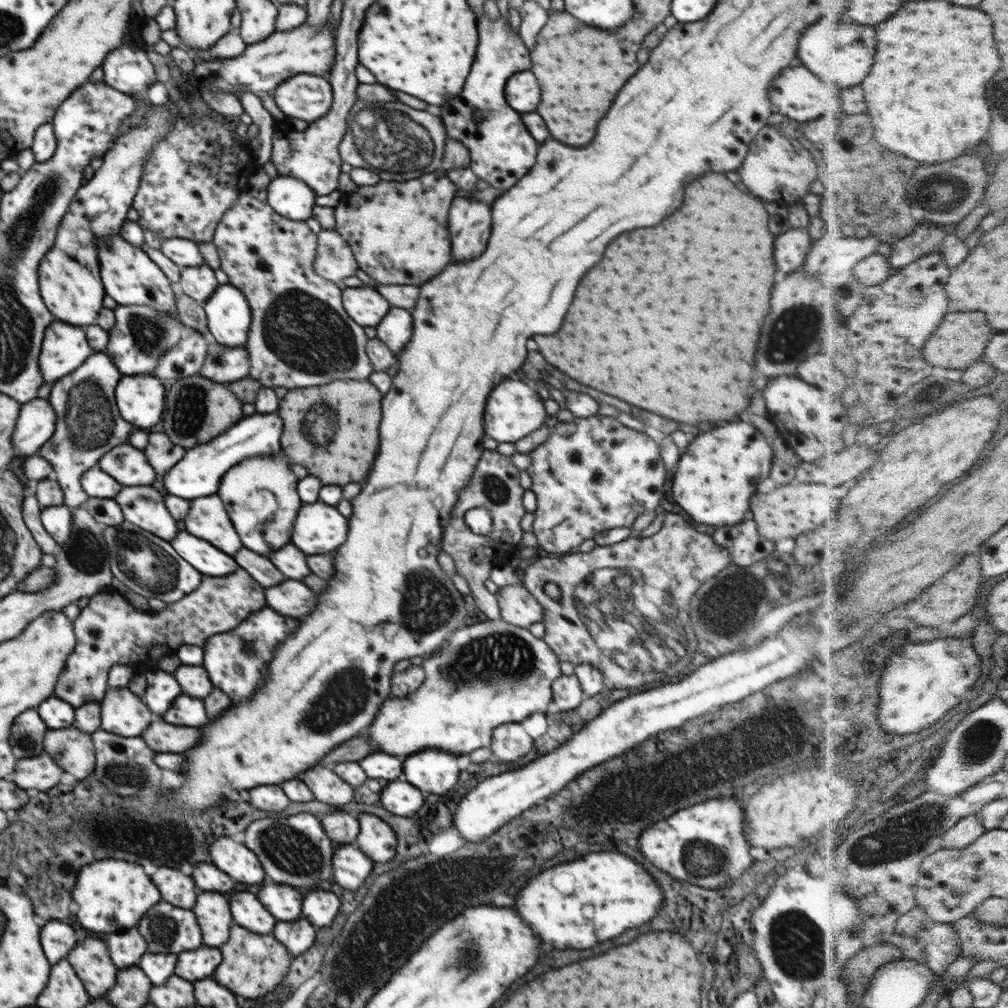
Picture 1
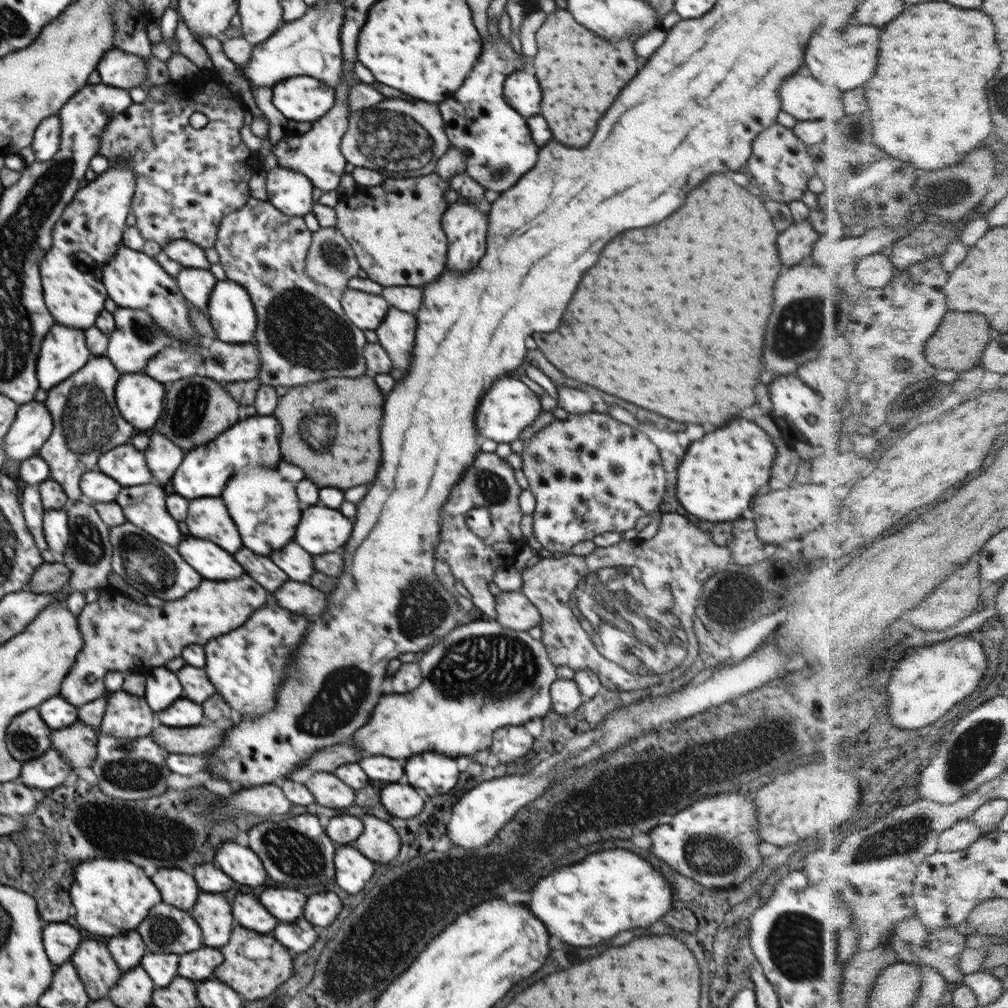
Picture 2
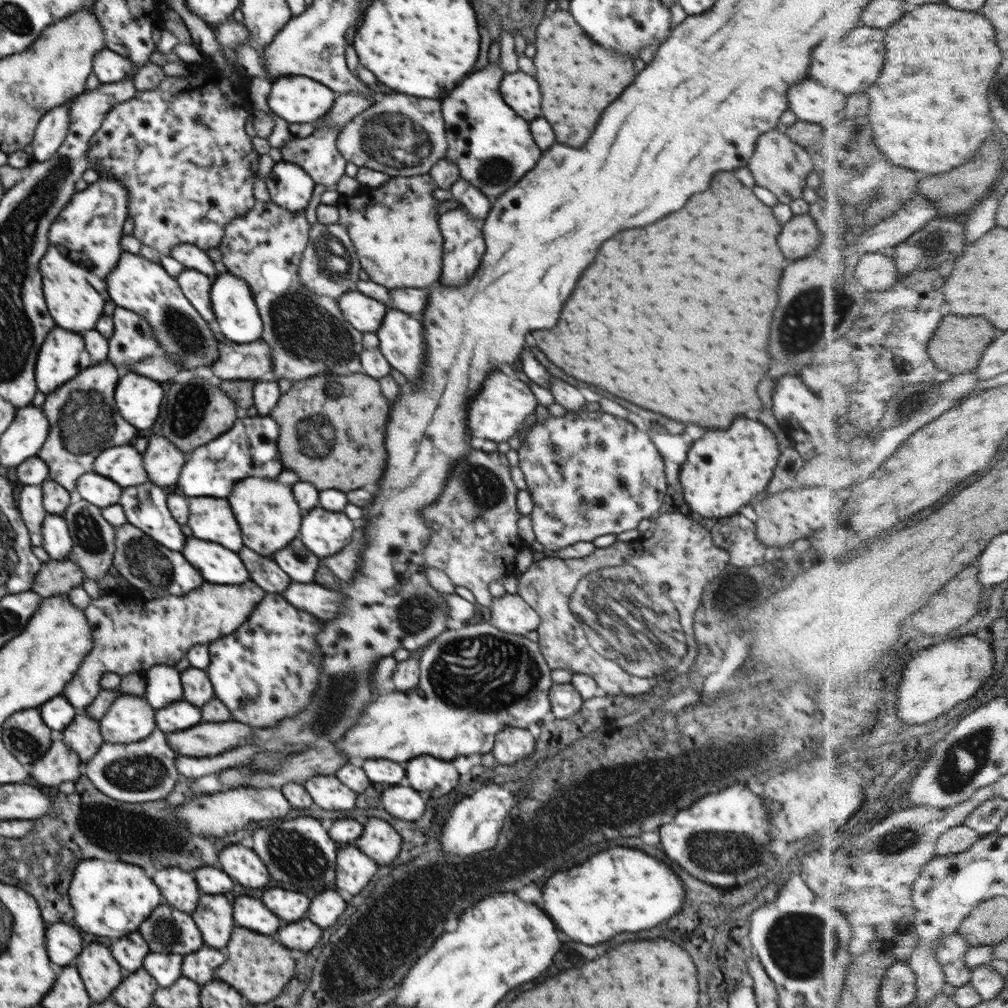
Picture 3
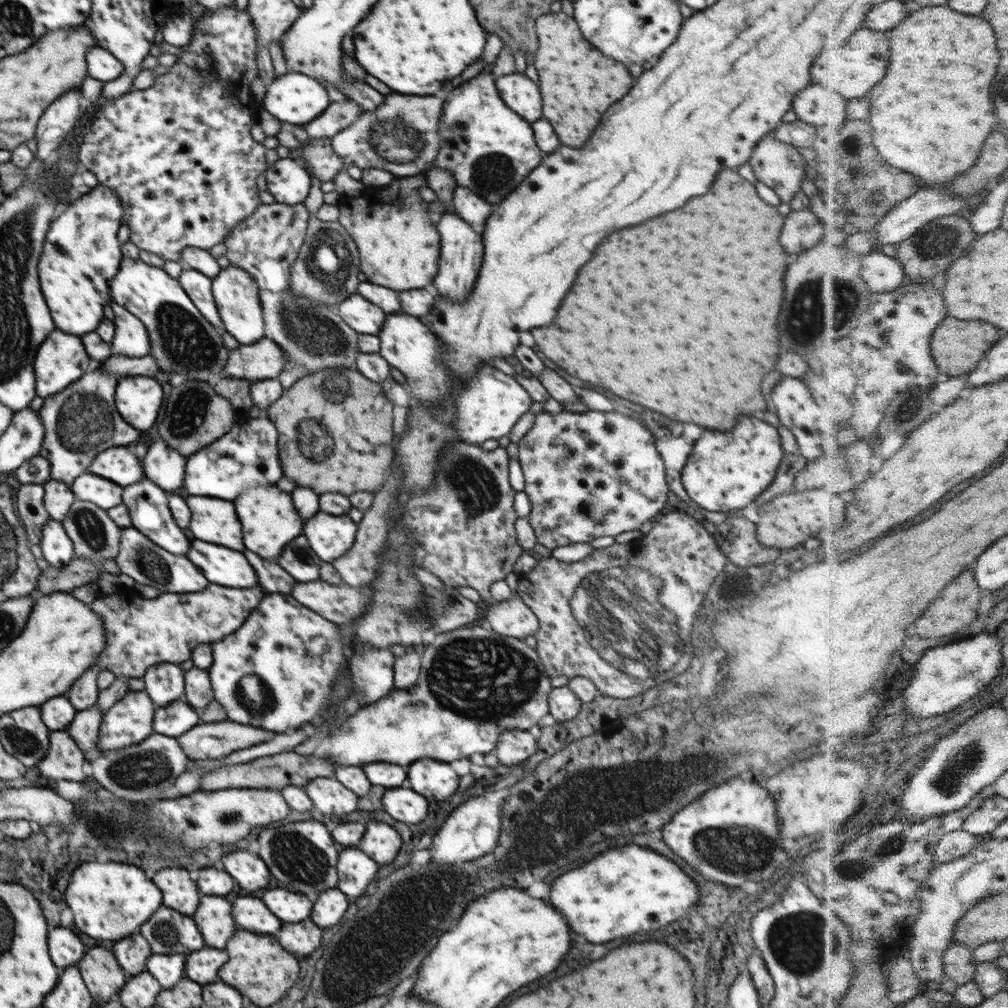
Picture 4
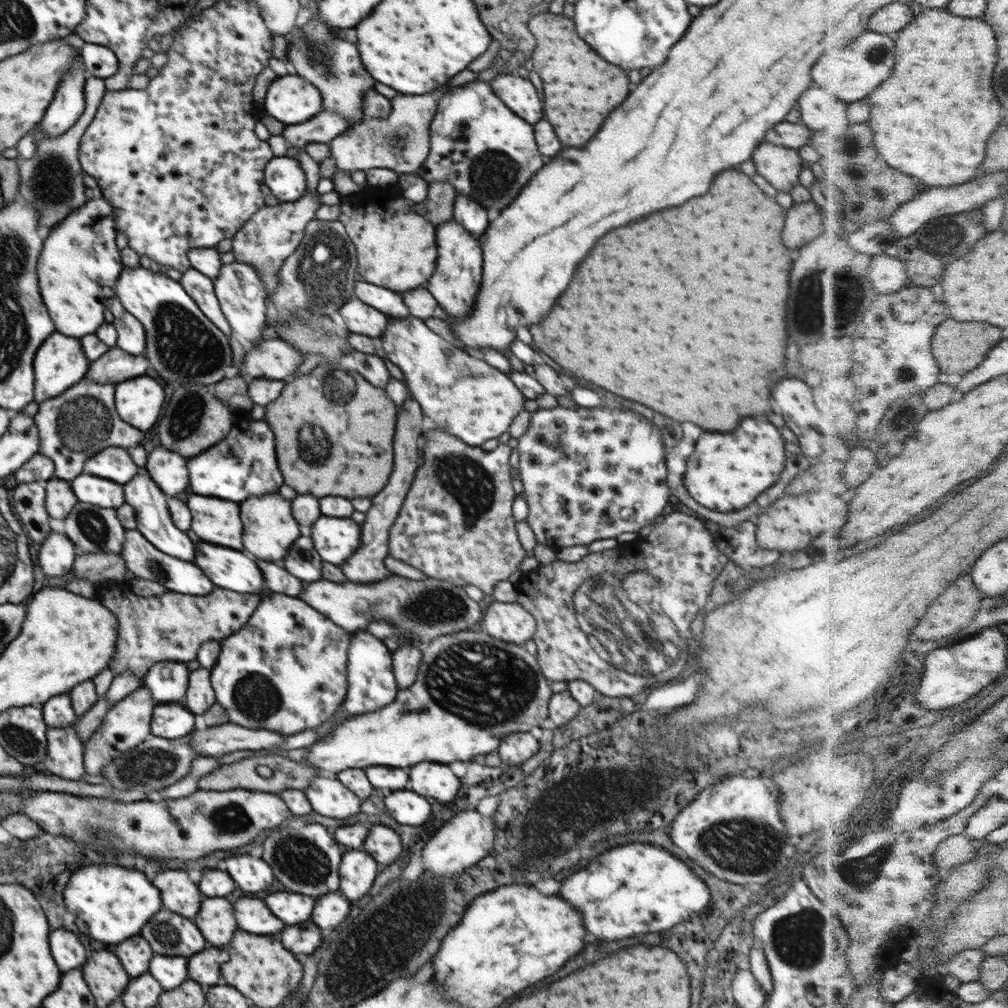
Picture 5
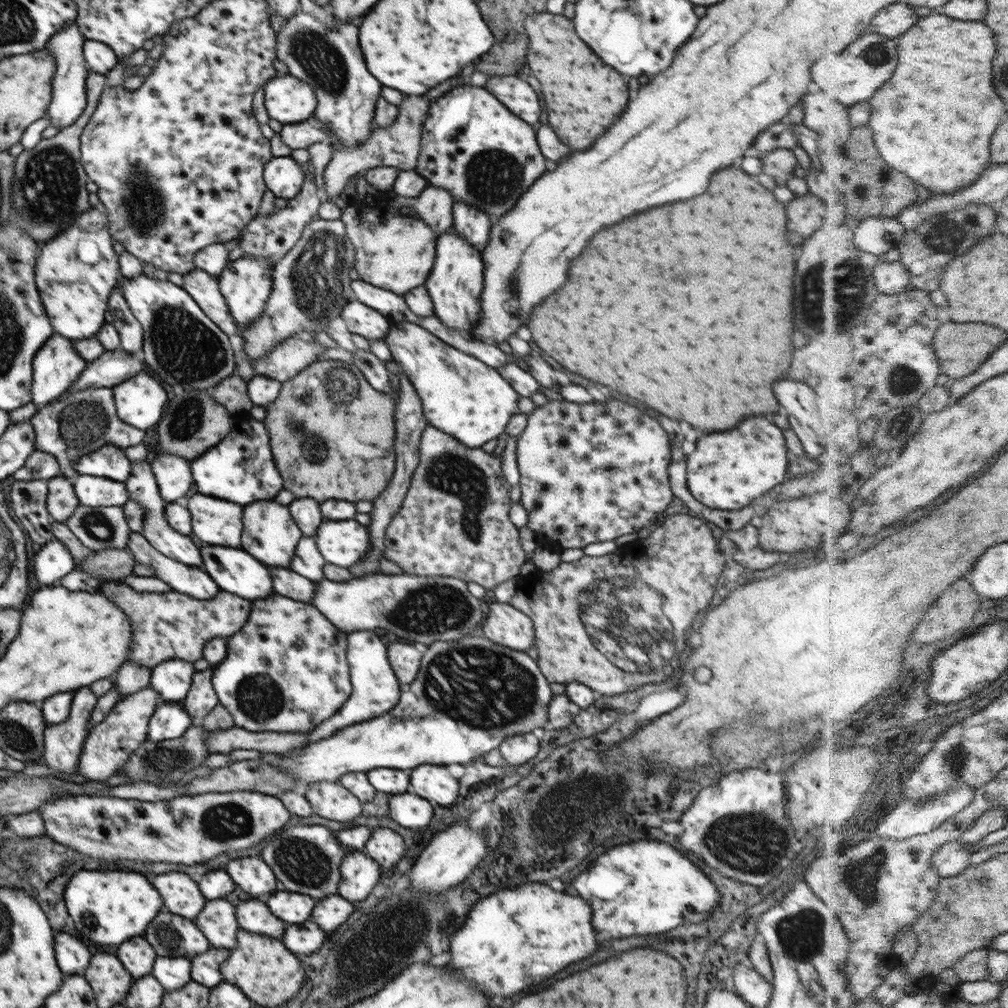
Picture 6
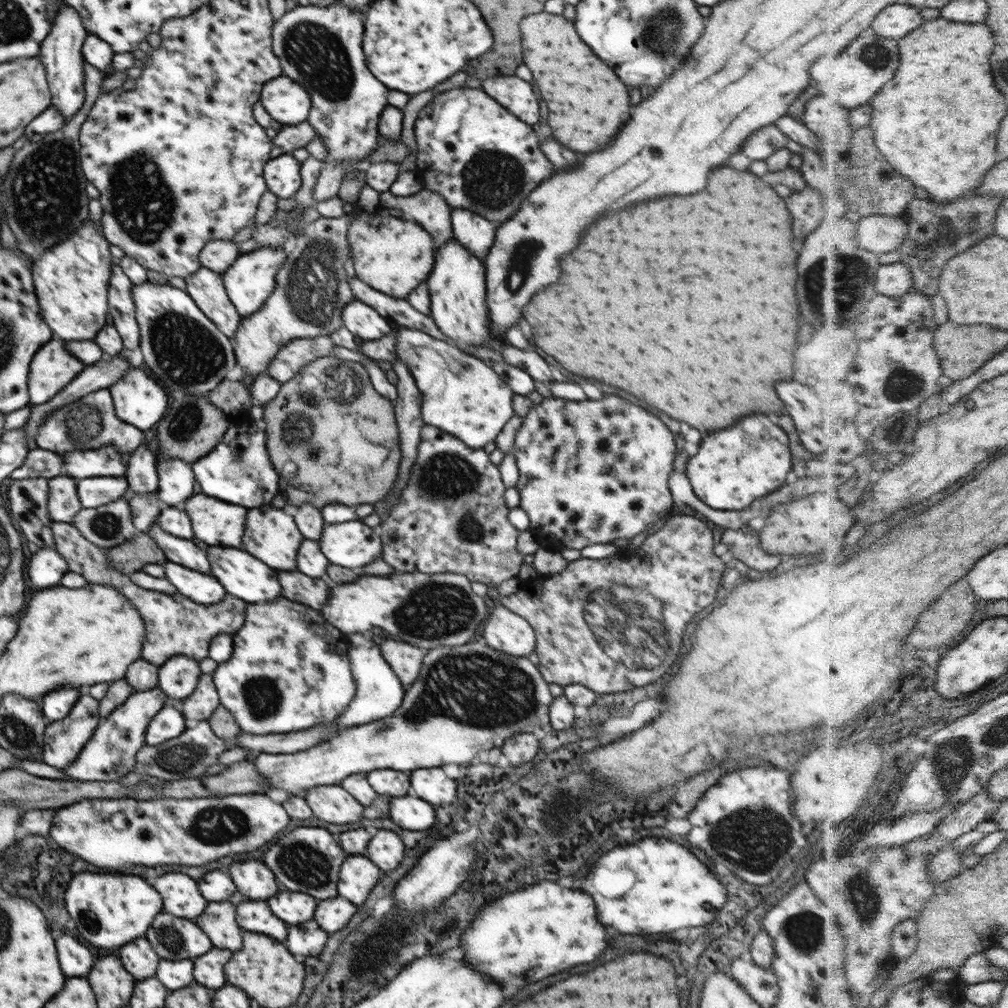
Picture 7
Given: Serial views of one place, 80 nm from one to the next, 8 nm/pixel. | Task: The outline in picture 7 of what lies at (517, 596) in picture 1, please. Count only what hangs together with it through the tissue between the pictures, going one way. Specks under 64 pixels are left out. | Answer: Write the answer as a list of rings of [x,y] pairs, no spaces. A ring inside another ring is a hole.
[[[504,605],[492,606],[481,631],[490,648],[510,656],[528,657],[537,645],[532,625]]]

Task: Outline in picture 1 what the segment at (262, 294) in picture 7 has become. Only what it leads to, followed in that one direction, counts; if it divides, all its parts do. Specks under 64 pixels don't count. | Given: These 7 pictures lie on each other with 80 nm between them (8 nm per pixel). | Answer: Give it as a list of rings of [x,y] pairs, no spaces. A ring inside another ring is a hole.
[[[222,284],[202,306],[208,328],[220,346],[244,346],[251,325],[251,308],[244,293],[232,284]]]

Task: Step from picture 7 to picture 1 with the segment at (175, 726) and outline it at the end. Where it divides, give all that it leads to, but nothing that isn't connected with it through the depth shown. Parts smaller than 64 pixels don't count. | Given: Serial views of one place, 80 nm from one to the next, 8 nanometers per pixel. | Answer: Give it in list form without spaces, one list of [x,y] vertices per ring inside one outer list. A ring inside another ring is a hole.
[[[182,694],[174,699],[174,703],[163,714],[163,722],[174,726],[202,726],[208,722],[203,699]]]

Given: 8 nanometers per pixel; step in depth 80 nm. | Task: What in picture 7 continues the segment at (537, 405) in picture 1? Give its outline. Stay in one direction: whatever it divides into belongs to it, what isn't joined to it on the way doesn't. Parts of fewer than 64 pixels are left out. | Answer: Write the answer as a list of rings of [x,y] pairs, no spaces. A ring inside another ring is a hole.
[[[398,326],[397,334],[396,356],[408,366],[420,391],[421,417],[425,424],[454,435],[473,449],[483,449],[488,442],[495,441],[504,425],[515,415],[515,392],[504,379],[490,364],[422,330]]]

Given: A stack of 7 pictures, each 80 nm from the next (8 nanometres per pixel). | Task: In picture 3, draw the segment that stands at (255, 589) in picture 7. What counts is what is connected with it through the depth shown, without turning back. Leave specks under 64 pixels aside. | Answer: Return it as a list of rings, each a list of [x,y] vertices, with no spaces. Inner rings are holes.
[[[188,538],[185,544],[181,553],[206,582],[239,585],[251,579],[236,552],[226,550],[224,546],[216,546],[216,542],[202,542],[198,538]]]

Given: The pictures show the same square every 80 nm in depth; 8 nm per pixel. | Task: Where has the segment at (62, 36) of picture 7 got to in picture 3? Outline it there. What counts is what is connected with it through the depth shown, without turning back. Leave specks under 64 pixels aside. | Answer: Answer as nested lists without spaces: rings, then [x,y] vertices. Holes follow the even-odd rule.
[[[64,101],[62,105],[50,109],[38,121],[31,142],[33,162],[44,162],[57,154],[57,150],[69,132],[71,101]]]

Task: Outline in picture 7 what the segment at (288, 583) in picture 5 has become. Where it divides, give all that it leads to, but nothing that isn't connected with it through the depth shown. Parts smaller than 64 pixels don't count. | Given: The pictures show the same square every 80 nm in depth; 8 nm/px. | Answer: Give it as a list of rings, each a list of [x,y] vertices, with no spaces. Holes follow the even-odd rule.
[[[280,570],[277,575],[282,587],[282,597],[318,611],[328,602],[331,585],[334,584],[330,578],[324,576],[313,579],[298,570]]]

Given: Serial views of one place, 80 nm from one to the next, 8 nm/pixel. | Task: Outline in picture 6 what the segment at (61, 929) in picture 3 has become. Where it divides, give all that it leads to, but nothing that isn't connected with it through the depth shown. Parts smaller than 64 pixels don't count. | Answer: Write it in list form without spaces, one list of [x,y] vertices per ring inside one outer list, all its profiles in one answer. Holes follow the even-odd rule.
[[[64,932],[54,938],[54,950],[58,966],[66,974],[82,974],[92,958],[88,948],[78,938]]]

